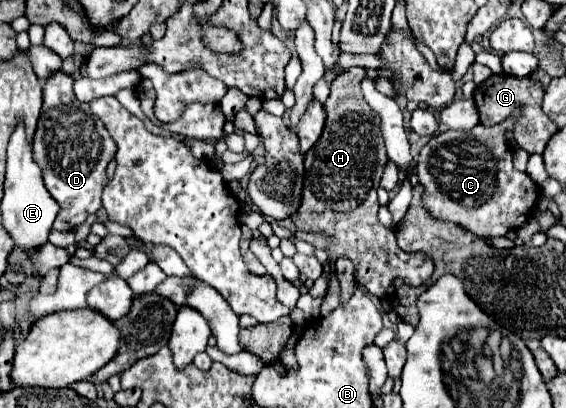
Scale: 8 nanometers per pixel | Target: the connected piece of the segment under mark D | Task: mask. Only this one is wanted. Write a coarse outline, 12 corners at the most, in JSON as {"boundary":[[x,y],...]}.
{"boundary":[[61,70],[43,86],[33,158],[55,230],[101,208],[117,144]]}

